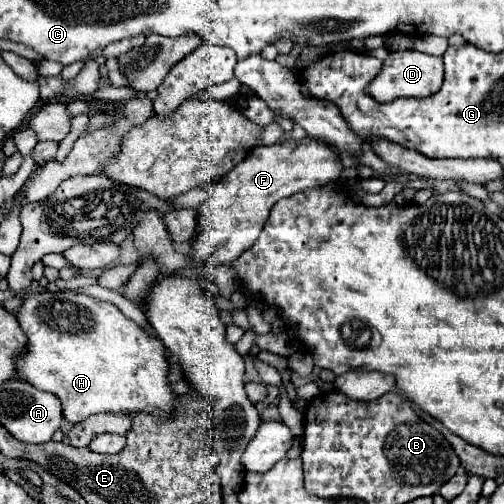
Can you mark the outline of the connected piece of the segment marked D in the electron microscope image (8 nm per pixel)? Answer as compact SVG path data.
M405 50L405 52L391 52L389 58L383 62L381 74L369 84L369 94L379 100L379 102L391 102L401 96L431 96L441 88L443 82L443 58L425 54L425 52L415 52L415 50Z

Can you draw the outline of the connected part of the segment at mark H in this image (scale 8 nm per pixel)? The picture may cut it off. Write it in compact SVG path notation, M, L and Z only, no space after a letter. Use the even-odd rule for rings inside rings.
M43 290L43 292L35 292L35 294L27 296L23 300L23 304L19 306L15 318L17 318L21 330L27 336L27 346L23 348L23 352L21 352L21 356L17 358L17 364L15 364L17 376L21 380L29 382L31 386L39 388L39 390L55 394L63 402L63 416L65 416L65 420L77 424L77 422L81 422L87 416L97 414L97 412L133 412L133 414L135 412L151 412L151 414L159 414L161 416L163 412L173 410L175 394L169 390L169 384L167 384L167 356L165 356L163 344L157 338L153 338L147 332L143 332L133 320L125 318L121 314L121 310L117 306L113 306L111 302L101 302L101 300L95 300L95 298L87 296L87 294L77 294L77 292L49 292L49 290Z

